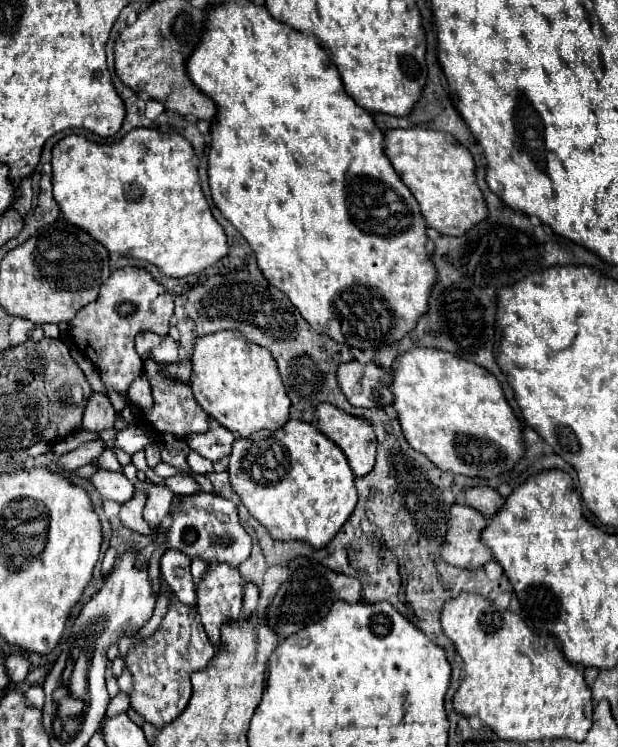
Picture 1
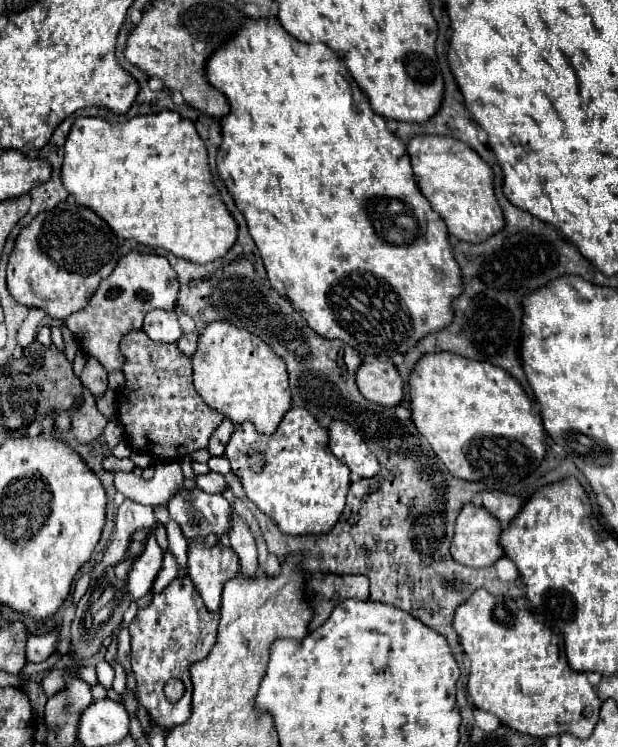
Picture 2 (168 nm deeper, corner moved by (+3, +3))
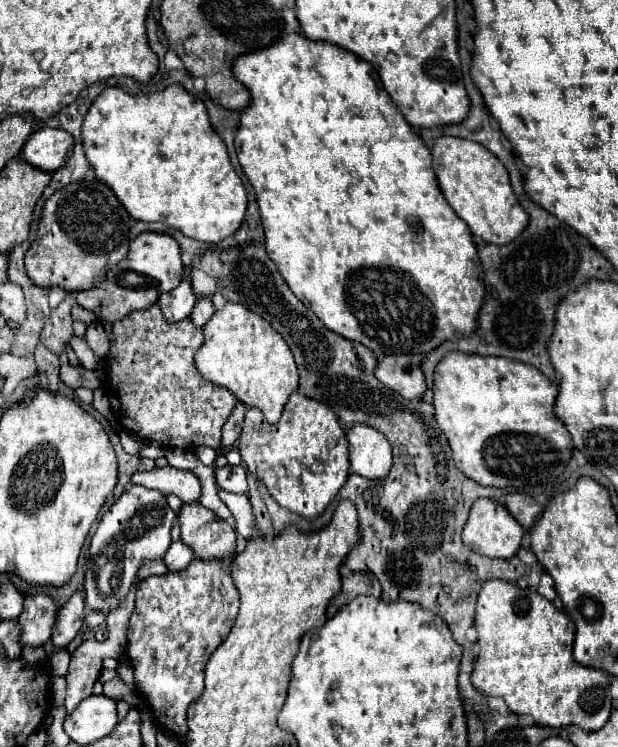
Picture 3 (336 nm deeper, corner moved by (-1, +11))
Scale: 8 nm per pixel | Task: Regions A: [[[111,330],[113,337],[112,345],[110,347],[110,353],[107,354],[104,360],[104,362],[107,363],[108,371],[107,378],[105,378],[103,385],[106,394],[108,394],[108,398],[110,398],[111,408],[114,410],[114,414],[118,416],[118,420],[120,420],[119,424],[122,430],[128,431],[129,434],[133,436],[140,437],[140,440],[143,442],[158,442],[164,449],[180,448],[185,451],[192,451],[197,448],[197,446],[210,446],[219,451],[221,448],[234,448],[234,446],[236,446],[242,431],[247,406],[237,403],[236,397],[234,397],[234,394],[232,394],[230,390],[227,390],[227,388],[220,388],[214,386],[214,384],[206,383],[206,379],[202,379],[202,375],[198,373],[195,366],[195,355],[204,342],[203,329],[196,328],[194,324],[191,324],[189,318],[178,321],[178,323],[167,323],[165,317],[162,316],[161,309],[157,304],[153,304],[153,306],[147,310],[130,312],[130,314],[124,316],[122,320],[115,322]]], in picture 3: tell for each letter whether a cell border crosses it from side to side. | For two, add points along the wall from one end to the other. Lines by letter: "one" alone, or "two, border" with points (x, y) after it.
A: two, border (236, 402), (231, 409), (230, 415), (221, 427), (221, 447)

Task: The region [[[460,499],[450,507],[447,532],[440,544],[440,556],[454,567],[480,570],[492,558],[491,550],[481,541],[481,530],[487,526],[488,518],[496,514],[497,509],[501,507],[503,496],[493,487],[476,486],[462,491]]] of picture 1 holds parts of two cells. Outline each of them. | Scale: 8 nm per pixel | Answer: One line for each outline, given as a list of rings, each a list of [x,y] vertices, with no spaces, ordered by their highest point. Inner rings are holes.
[[[488,486],[466,488],[462,491],[460,499],[464,505],[473,507],[485,518],[491,518],[493,514],[496,514],[503,503],[503,496],[499,495],[495,488]]]
[[[459,500],[451,505],[447,532],[440,544],[440,556],[457,568],[480,570],[492,558],[492,552],[481,541],[481,530],[488,518]]]

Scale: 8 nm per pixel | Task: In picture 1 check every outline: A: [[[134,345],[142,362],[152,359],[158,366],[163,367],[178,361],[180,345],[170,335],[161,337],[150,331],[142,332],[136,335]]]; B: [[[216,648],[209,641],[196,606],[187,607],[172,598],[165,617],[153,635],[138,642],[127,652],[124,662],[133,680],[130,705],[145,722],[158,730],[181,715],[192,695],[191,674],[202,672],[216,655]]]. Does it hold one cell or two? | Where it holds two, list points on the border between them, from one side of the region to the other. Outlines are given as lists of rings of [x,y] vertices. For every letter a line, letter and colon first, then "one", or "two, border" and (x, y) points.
A: one
B: one

